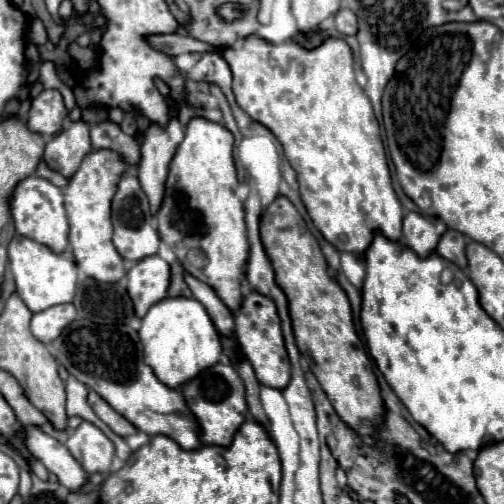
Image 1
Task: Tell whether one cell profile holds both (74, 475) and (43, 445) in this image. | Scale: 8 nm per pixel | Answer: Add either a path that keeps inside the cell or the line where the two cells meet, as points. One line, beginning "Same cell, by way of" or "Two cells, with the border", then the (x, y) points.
Same cell, by way of (60, 460)

